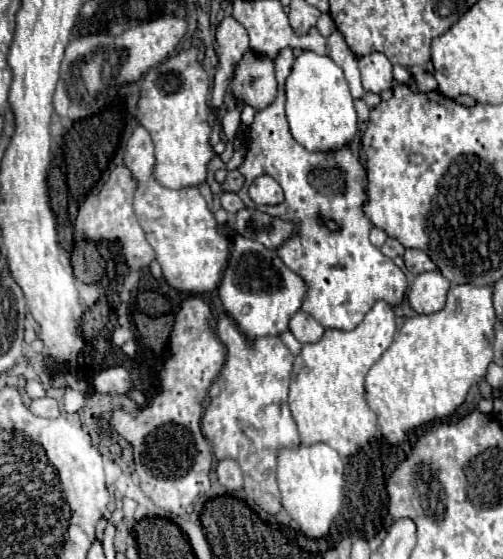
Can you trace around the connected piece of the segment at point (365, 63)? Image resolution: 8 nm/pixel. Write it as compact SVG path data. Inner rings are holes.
M369 53L365 57L359 57L359 71L365 91L381 93L391 87L391 61L385 57L385 53Z

